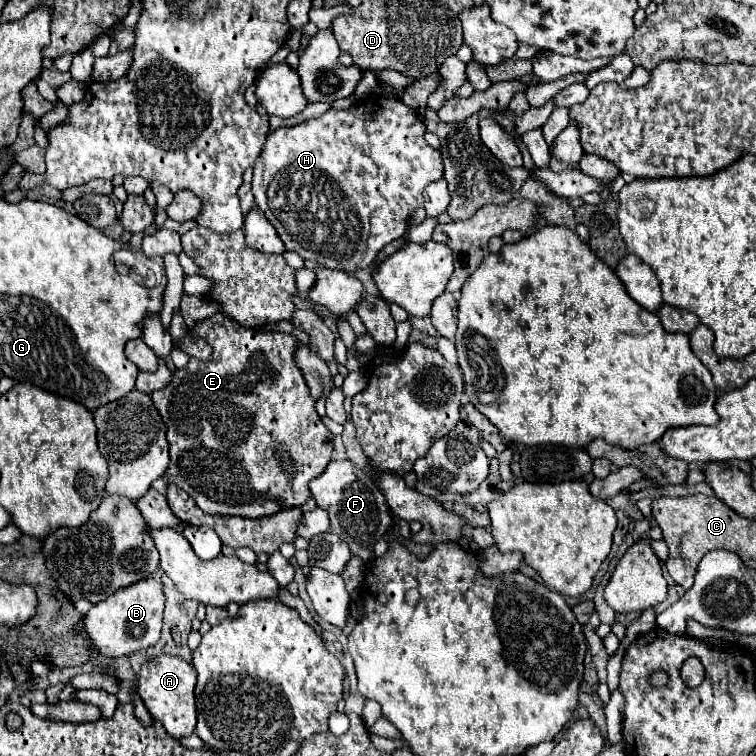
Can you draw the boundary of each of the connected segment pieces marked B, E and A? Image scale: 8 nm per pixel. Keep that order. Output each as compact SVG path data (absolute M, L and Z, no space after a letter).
M145 578L129 588L117 590L101 604L93 604L85 616L85 630L93 640L95 648L109 658L131 656L139 650L147 650L159 640L165 612L165 592L157 578Z
M213 314L195 322L189 334L207 340L213 348L211 358L189 358L189 364L173 374L169 386L151 394L167 426L171 454L167 482L175 482L211 516L261 518L291 506L301 506L309 498L309 480L319 476L331 460L333 434L321 422L315 400L295 364L295 352L301 344L299 338L285 332L257 332L223 314Z
M155 656L141 666L137 678L137 692L145 702L145 708L153 716L153 720L161 722L163 728L173 738L191 736L197 722L196 699L193 696L197 680L197 673L191 664L185 660L177 660L173 656Z

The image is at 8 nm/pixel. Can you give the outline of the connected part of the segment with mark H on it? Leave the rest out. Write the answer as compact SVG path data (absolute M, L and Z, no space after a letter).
M375 96L371 100L365 100L363 104L355 104L347 110L327 110L323 116L289 126L289 128L279 128L273 134L267 136L267 142L263 146L261 156L257 158L255 166L253 166L253 196L255 196L255 204L257 208L265 214L265 218L275 226L281 242L285 244L287 250L297 252L303 260L313 260L317 264L321 264L323 268L337 268L337 270L345 270L349 274L353 274L359 268L367 268L375 262L377 254L393 240L401 238L405 234L405 230L409 228L409 216L423 206L423 188L433 182L439 180L443 176L443 164L441 164L441 154L439 150L433 150L425 140L425 124L419 118L419 114L415 114L409 106L405 106L399 98L389 98L389 96Z

